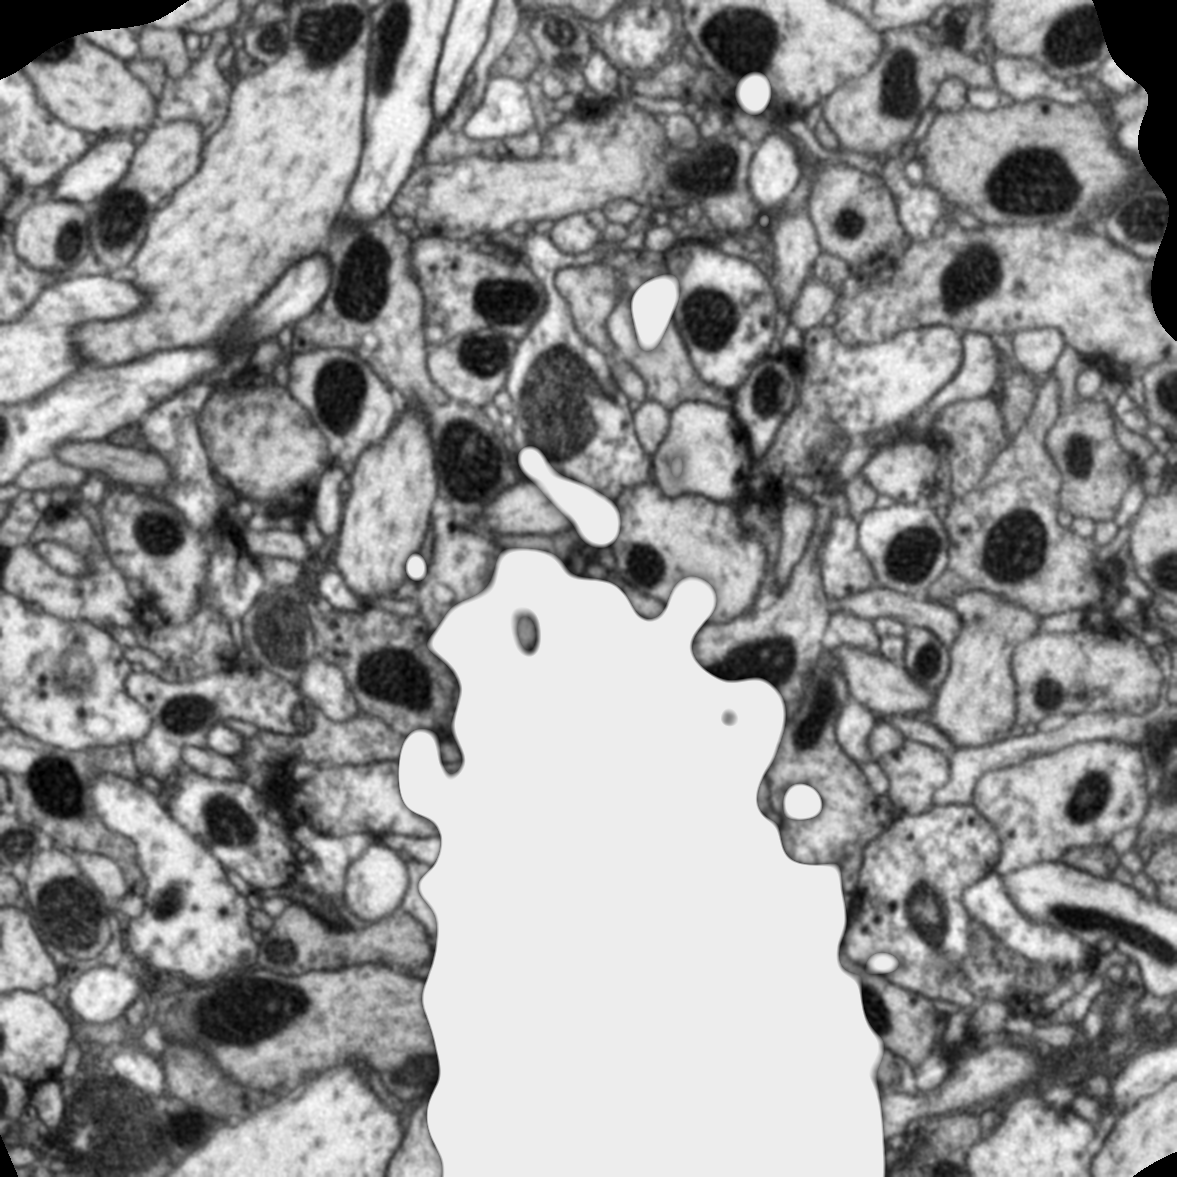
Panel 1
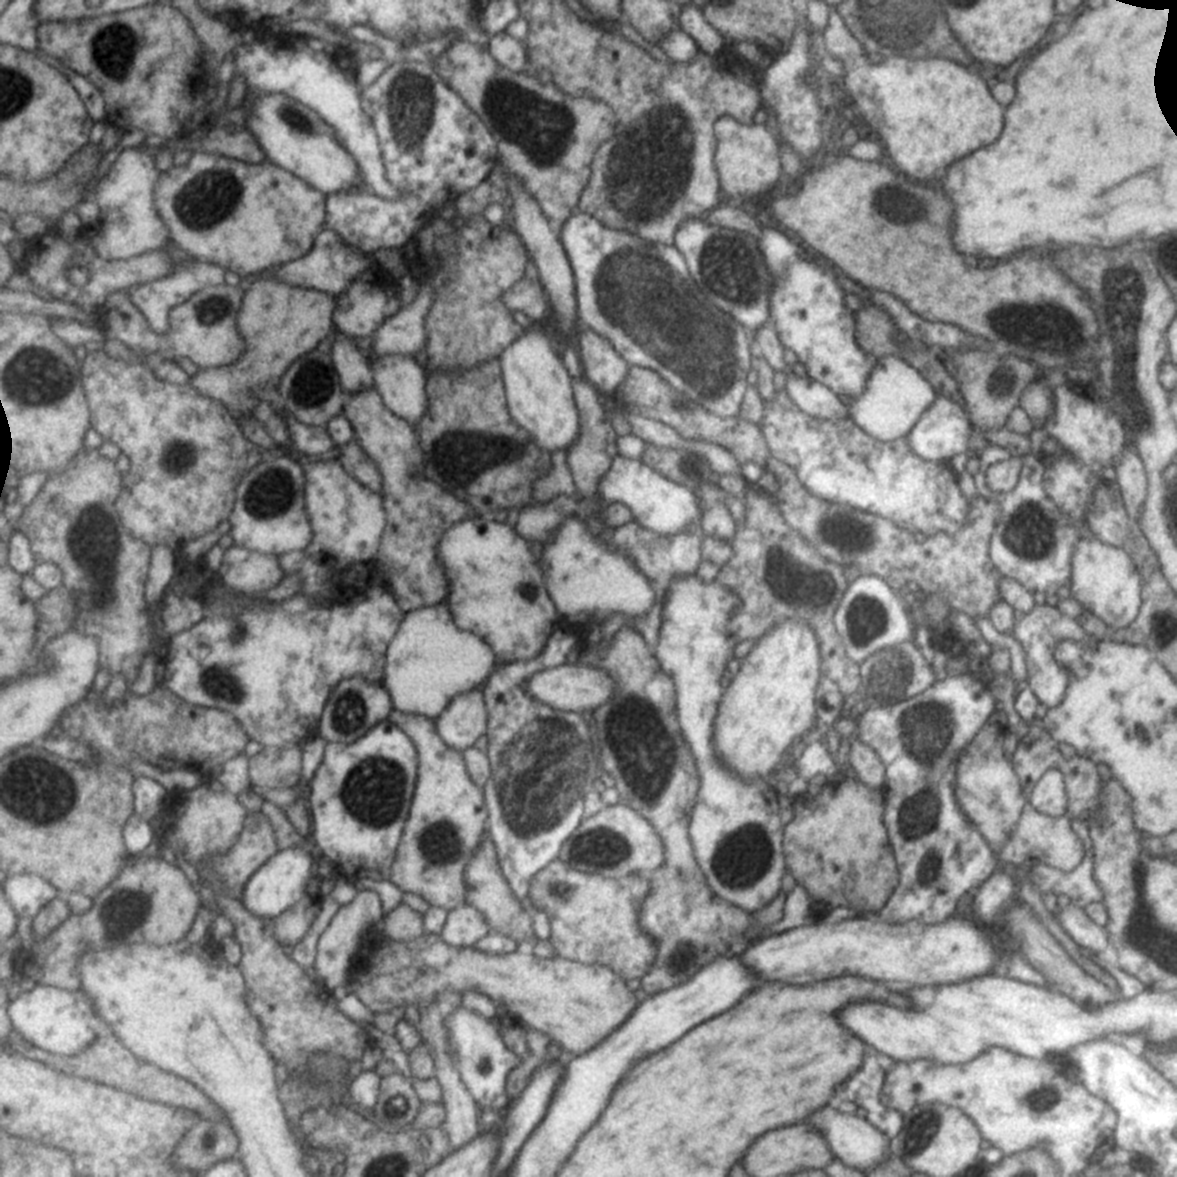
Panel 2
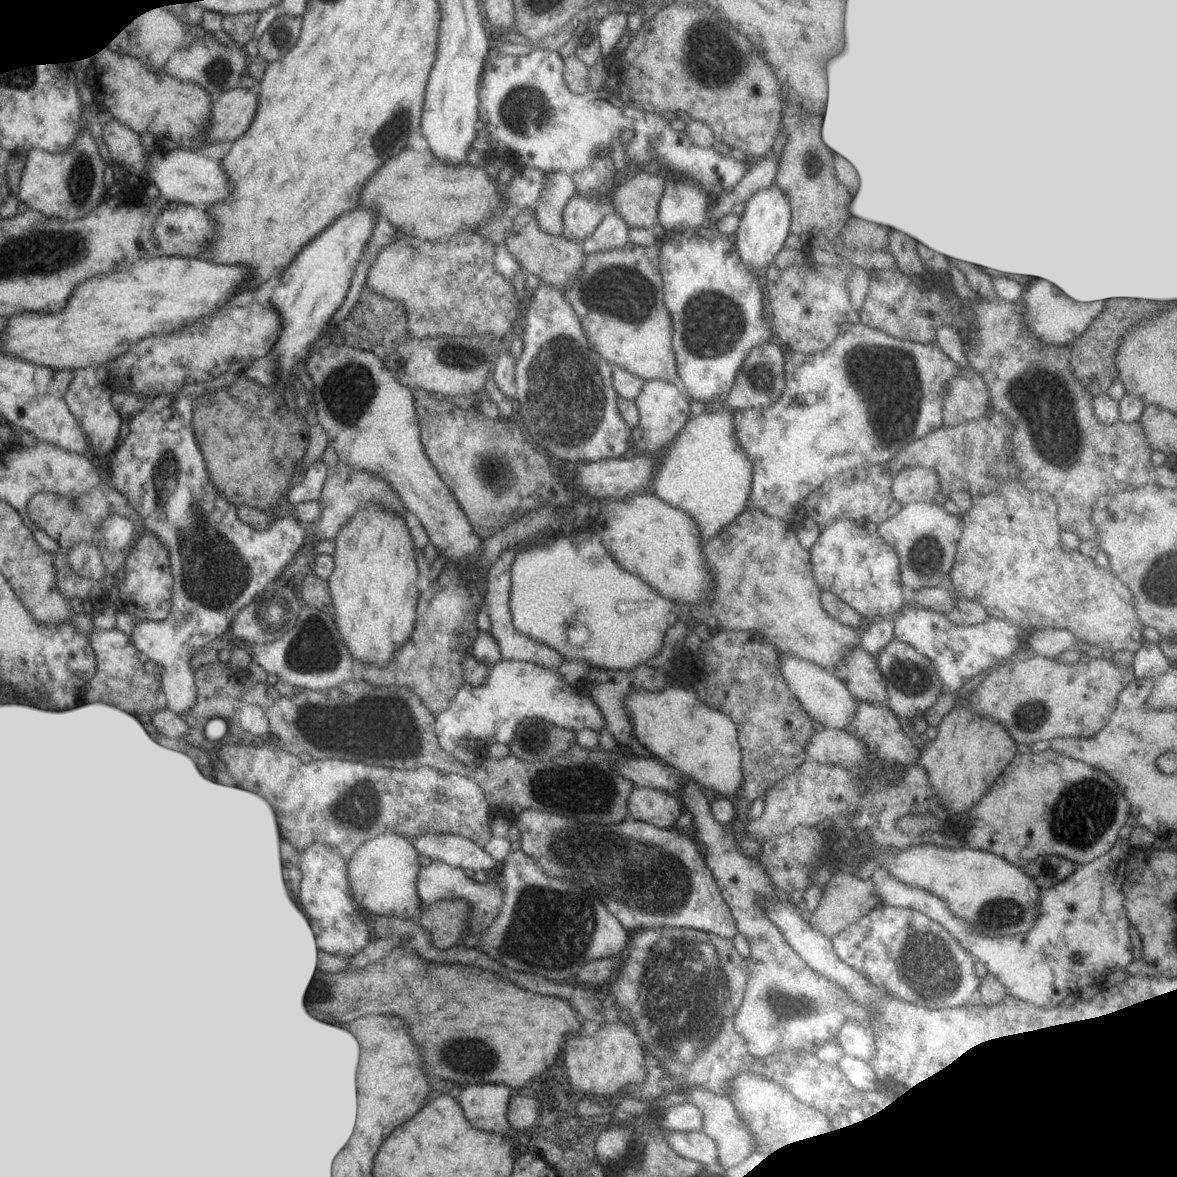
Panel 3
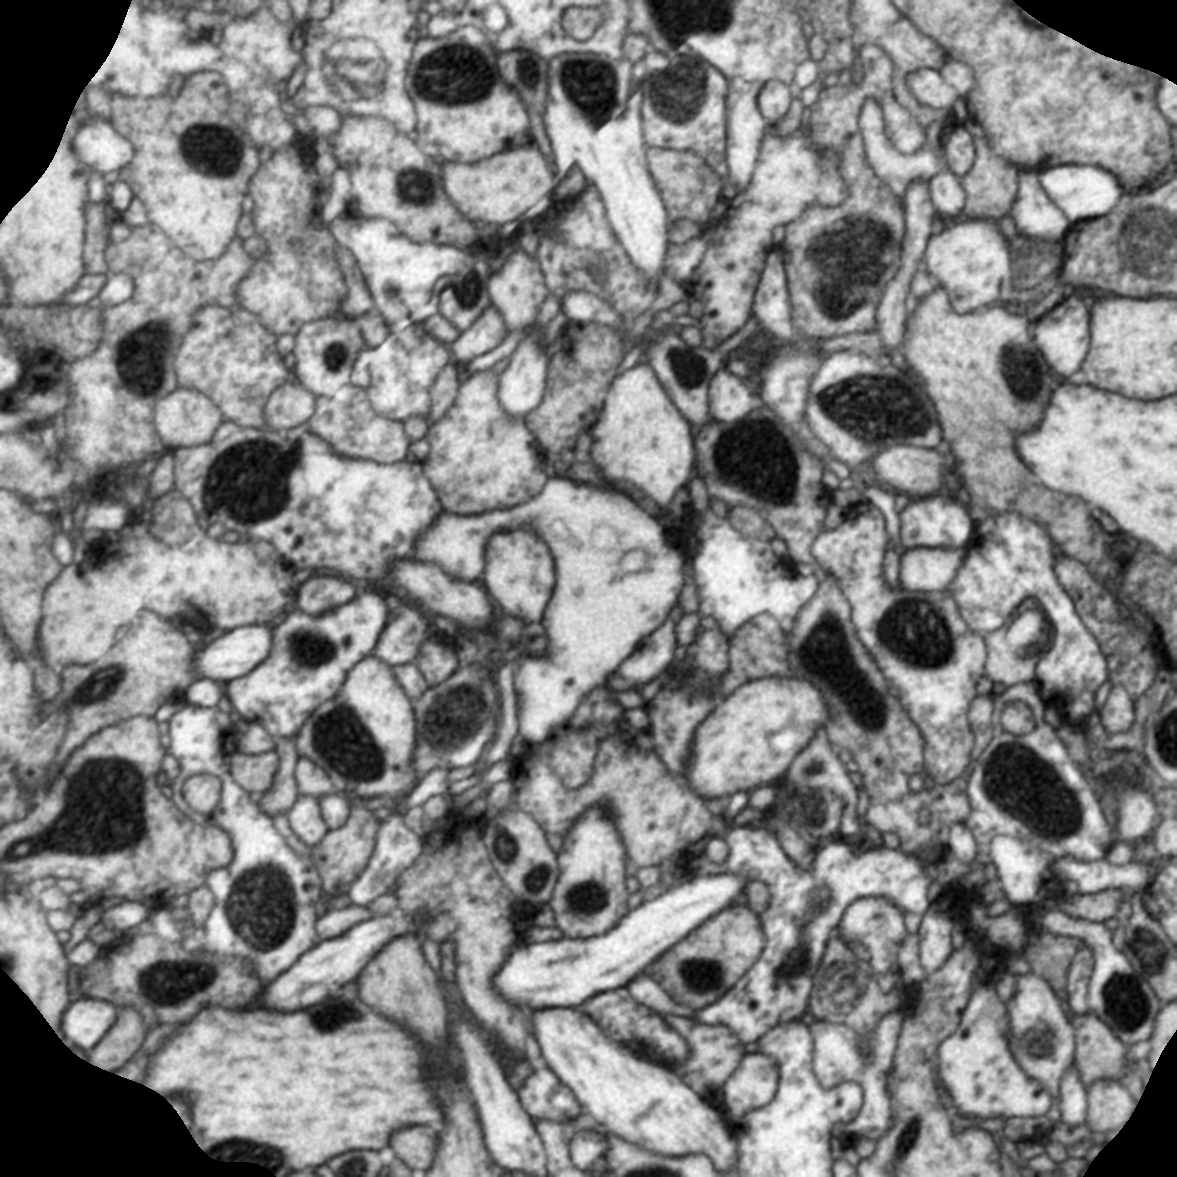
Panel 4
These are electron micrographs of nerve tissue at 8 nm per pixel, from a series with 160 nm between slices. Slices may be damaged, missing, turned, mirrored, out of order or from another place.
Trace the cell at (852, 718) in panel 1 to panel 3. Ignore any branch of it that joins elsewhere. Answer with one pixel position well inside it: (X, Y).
(822, 697)

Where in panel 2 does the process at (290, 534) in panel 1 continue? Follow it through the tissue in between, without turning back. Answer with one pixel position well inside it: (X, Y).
(870, 770)

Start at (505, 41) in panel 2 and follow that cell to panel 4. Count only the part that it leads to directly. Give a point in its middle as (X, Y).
(775, 102)

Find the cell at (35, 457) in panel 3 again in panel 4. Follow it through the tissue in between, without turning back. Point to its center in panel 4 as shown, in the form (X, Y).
(838, 1059)

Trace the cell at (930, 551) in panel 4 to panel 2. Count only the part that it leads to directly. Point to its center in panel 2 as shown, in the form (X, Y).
(896, 396)

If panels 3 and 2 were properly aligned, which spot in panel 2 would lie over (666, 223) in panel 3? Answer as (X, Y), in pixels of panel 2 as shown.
(386, 902)

